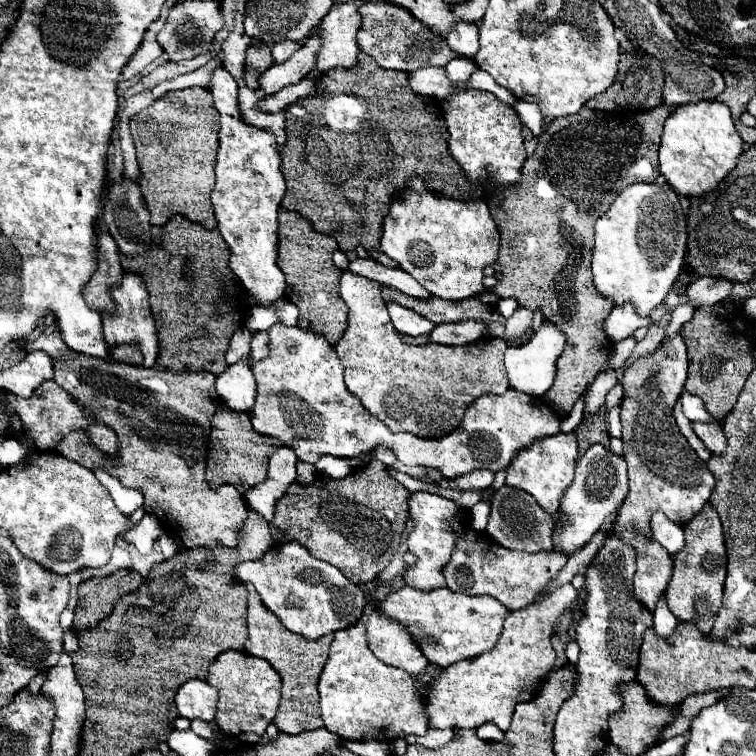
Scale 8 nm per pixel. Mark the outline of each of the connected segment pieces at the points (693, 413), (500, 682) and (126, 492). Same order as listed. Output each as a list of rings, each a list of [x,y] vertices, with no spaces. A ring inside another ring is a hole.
[[[684,392],[684,394],[680,396],[680,402],[682,402],[684,414],[686,414],[688,420],[692,420],[692,422],[712,422],[712,424],[716,422],[716,424],[720,424],[714,416],[710,416],[710,412],[706,410],[704,402],[702,402],[698,396],[692,396],[692,394]]]
[[[572,584],[554,590],[550,598],[534,602],[522,610],[512,612],[496,646],[474,660],[462,660],[444,669],[436,680],[436,688],[428,688],[426,712],[432,728],[478,728],[484,722],[494,722],[502,732],[508,730],[508,718],[514,714],[514,706],[520,702],[530,702],[542,678],[552,672],[556,662],[556,652],[552,648],[552,632],[558,616],[570,608],[578,598]]]
[[[94,470],[94,474],[96,474],[96,478],[100,480],[100,484],[108,488],[110,496],[114,498],[116,508],[118,508],[122,514],[130,516],[136,508],[140,508],[140,506],[142,506],[142,500],[144,500],[142,490],[124,488],[118,480],[114,480],[114,478],[112,478],[110,474],[106,474],[104,470]]]

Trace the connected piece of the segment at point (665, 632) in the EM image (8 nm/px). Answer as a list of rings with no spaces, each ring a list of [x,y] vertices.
[[[662,594],[662,596],[658,598],[658,606],[656,606],[656,610],[654,610],[654,628],[656,628],[656,632],[658,632],[662,638],[668,638],[668,636],[674,632],[676,624],[678,624],[678,620],[676,620],[676,616],[670,612],[670,608],[668,608],[668,604],[666,604],[666,596]]]

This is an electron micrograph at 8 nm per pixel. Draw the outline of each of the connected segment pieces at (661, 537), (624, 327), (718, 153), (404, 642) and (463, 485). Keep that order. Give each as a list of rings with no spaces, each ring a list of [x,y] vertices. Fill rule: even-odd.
[[[654,514],[652,516],[652,536],[656,542],[660,542],[672,556],[678,554],[684,548],[684,532],[682,526],[670,522],[664,514]]]
[[[630,306],[612,308],[610,316],[604,320],[604,332],[612,342],[620,342],[628,338],[636,328],[650,326],[652,318],[638,318]]]
[[[716,100],[678,106],[664,124],[660,142],[660,172],[668,184],[682,196],[702,196],[728,176],[742,154],[742,138],[734,128],[730,108]]]
[[[378,606],[370,608],[366,624],[368,648],[376,658],[388,666],[402,668],[412,676],[422,676],[426,668],[426,658],[420,646],[414,642],[410,630],[402,622],[388,618]]]
[[[472,470],[464,474],[464,478],[454,478],[454,480],[442,480],[442,488],[460,488],[460,490],[482,490],[492,486],[494,482],[494,472],[492,470]]]

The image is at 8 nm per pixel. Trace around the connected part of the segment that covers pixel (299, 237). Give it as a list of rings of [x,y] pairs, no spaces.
[[[280,208],[278,226],[278,266],[286,276],[286,298],[300,308],[298,326],[324,334],[334,346],[342,338],[348,318],[348,306],[338,292],[342,270],[332,262],[338,242],[332,236],[316,232],[312,222],[294,210]]]

